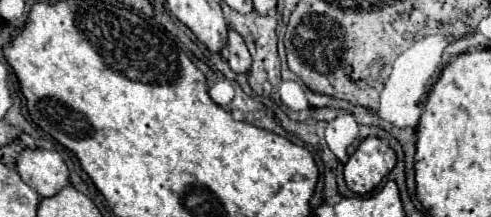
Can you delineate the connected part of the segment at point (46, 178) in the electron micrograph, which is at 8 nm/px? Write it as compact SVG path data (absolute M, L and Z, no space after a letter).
M24 148L16 160L16 170L22 180L42 198L54 196L68 186L68 168L58 152L42 148Z

